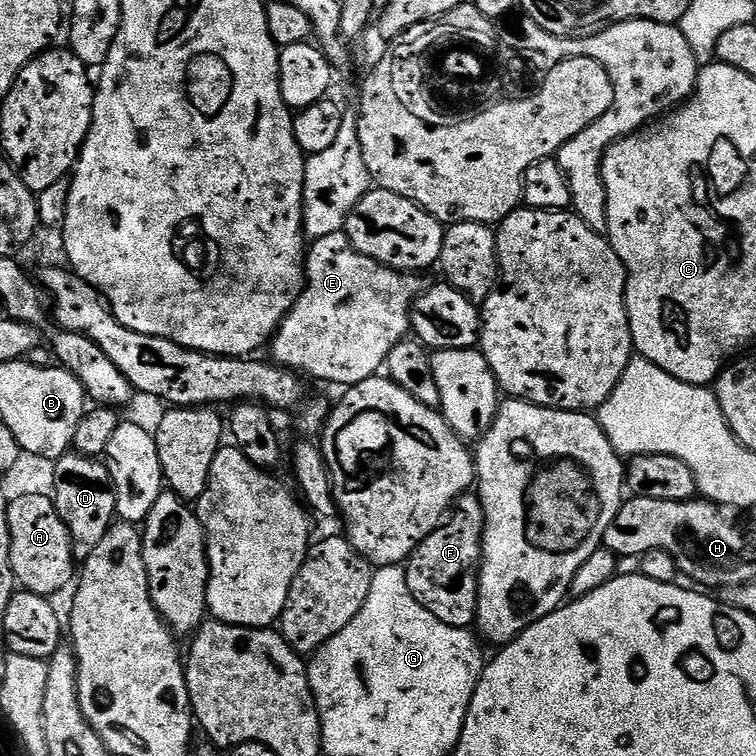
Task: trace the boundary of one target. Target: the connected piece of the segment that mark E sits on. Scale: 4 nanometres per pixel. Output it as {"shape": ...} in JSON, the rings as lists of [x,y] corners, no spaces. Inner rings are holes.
{"shape":[[[345,231],[311,241],[306,252],[304,292],[296,299],[296,305],[289,310],[288,317],[281,322],[280,329],[270,341],[271,359],[281,368],[290,368],[297,374],[313,376],[328,384],[351,386],[366,382],[387,365],[390,350],[409,335],[412,303],[422,291],[420,279],[419,275],[396,272],[374,258],[366,258],[366,254],[349,244]]]}

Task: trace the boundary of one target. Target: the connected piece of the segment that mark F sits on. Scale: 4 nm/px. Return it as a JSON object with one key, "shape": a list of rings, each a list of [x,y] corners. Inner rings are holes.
{"shape":[[[465,494],[456,501],[451,515],[441,523],[440,527],[434,529],[408,557],[404,573],[406,582],[410,586],[410,594],[414,594],[417,602],[426,606],[426,610],[430,610],[434,618],[446,622],[446,626],[471,629],[476,623],[476,594],[480,575],[480,558],[483,554],[483,512],[480,498],[476,494]]]}

